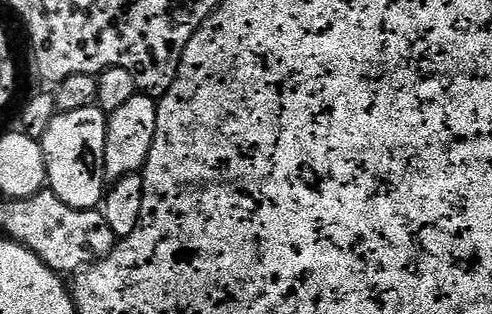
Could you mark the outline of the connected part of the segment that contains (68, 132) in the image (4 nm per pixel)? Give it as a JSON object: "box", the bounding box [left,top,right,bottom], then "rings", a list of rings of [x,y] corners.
{"box":[40,105,107,209],"rings":[[[97,105],[91,107],[83,107],[79,111],[67,111],[66,113],[58,113],[55,119],[51,119],[51,127],[47,127],[47,131],[40,137],[41,150],[45,156],[45,180],[47,188],[55,195],[59,195],[59,199],[63,199],[63,203],[67,203],[67,207],[72,209],[96,209],[105,200],[107,192],[107,178],[105,175],[105,136],[107,135],[107,114]]]}

